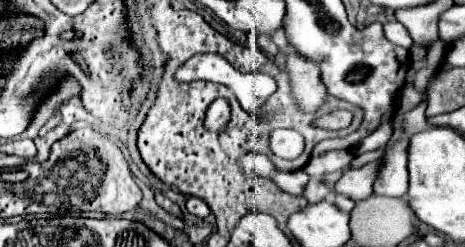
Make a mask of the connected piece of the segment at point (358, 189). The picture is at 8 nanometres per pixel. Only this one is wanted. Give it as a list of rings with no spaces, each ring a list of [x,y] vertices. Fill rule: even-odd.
[[[373,161],[363,165],[361,169],[353,169],[347,171],[337,183],[335,183],[335,193],[343,193],[347,197],[351,197],[353,201],[361,201],[373,195],[373,183],[379,175],[381,169],[381,161]]]

